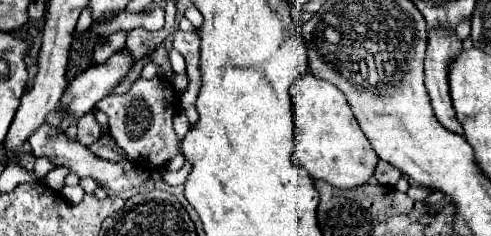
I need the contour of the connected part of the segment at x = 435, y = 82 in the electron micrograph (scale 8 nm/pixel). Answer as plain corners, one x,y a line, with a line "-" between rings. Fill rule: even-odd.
428,31
428,35
430,37
428,37
424,69
426,69
426,89
432,101
432,109
438,121
446,129
454,133
462,133
462,127
456,119
450,101
450,81
448,81
450,63
454,61
454,57
460,55
462,43
452,31

